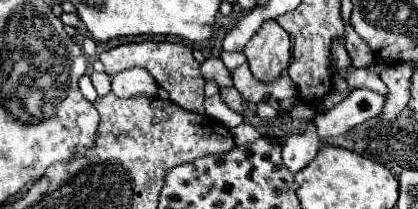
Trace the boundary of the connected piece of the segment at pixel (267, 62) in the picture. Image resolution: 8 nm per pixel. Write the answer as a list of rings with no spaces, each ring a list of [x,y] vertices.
[[[266,20],[246,44],[244,56],[258,80],[274,80],[290,62],[290,36],[276,20]]]

